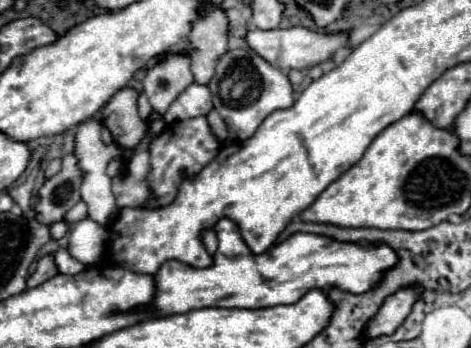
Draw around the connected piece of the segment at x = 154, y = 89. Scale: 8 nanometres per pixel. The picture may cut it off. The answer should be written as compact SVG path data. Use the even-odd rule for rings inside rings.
M170 53L166 61L160 61L152 69L148 69L144 77L144 93L150 99L152 111L164 115L170 103L190 83L194 83L194 77L190 71L190 59L184 55Z

